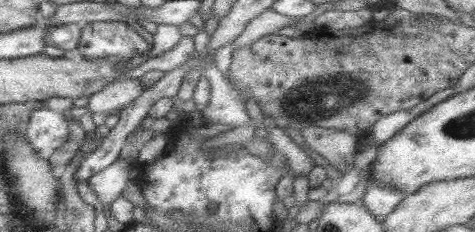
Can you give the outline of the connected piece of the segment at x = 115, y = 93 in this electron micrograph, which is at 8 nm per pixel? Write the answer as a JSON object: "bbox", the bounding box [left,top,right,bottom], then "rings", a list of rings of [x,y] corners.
{"bbox":[87,78,144,113],"rings":[[[123,78],[114,80],[87,97],[87,110],[90,113],[104,113],[104,111],[110,113],[114,109],[121,110],[144,90],[138,79]]]}

